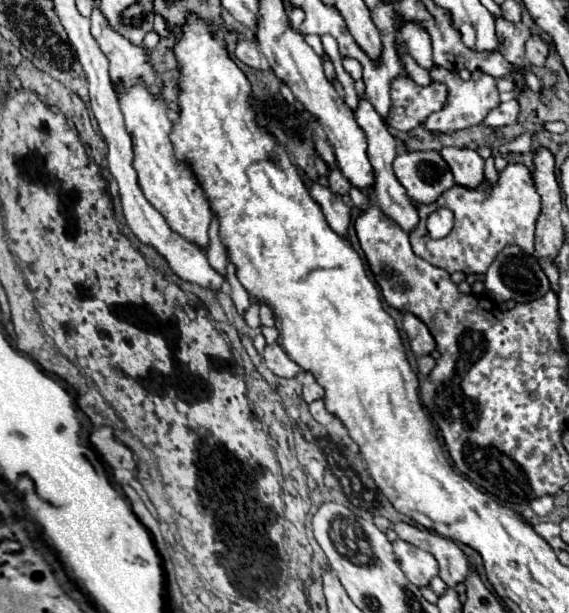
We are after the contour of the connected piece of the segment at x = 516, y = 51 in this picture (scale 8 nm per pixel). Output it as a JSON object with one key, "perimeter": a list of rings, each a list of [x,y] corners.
{"perimeter":[[[498,16],[496,34],[500,38],[500,52],[504,54],[504,58],[516,66],[530,68],[530,64],[524,60],[524,44],[530,38],[530,32],[518,30],[514,22],[508,22],[504,16]]]}

